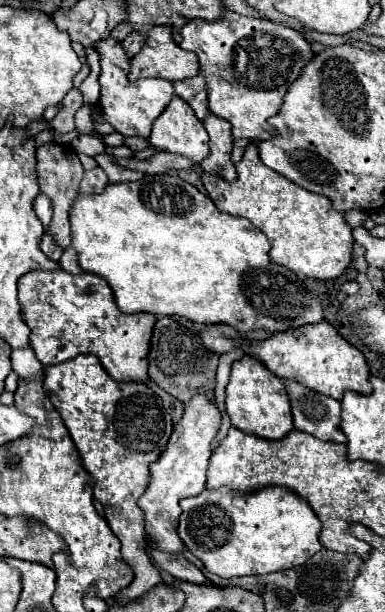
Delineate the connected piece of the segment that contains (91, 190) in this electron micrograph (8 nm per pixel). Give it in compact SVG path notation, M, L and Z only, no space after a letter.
M101 166L86 171L81 181L79 193L100 194L107 184L107 174Z

